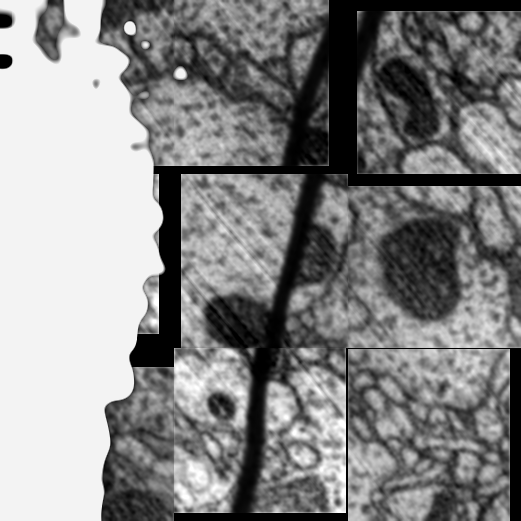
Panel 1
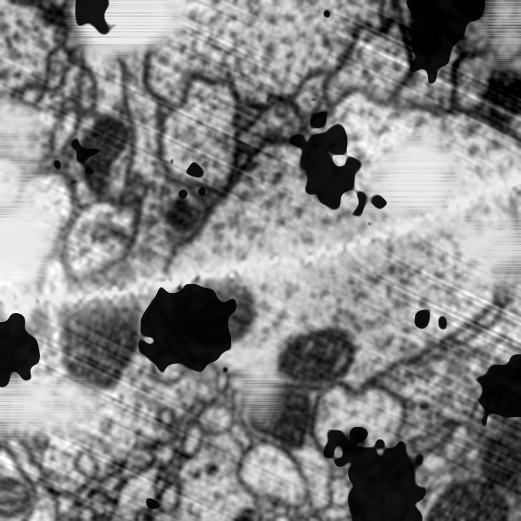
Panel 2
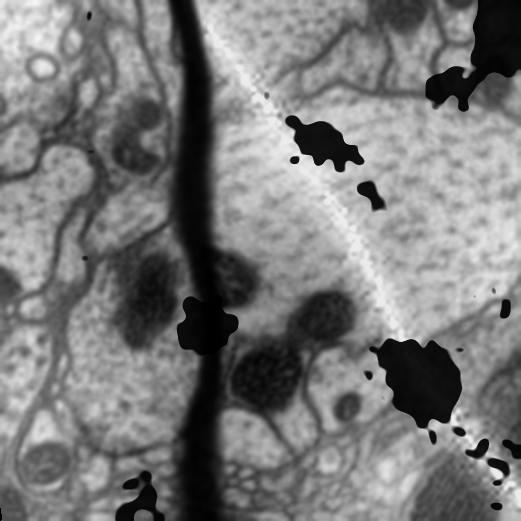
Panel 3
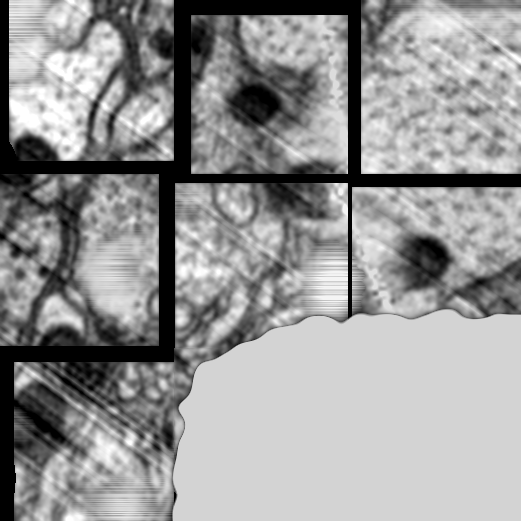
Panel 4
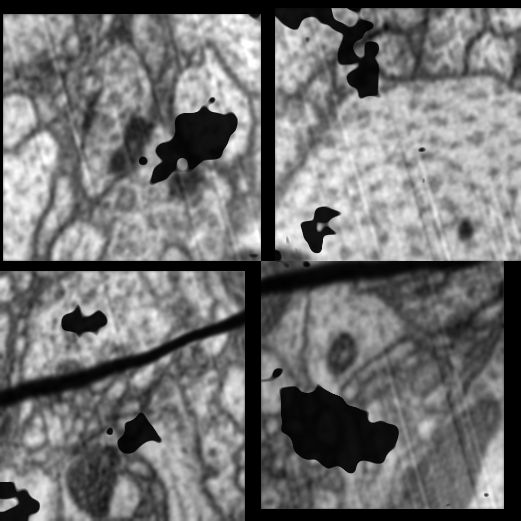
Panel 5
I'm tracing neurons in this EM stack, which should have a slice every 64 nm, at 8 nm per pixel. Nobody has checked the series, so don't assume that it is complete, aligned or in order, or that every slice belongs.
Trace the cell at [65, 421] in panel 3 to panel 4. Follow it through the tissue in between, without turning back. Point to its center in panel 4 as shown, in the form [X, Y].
[72, 292]

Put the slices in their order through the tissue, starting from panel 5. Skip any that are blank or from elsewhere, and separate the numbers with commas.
5, 4, 3, 1, 2

